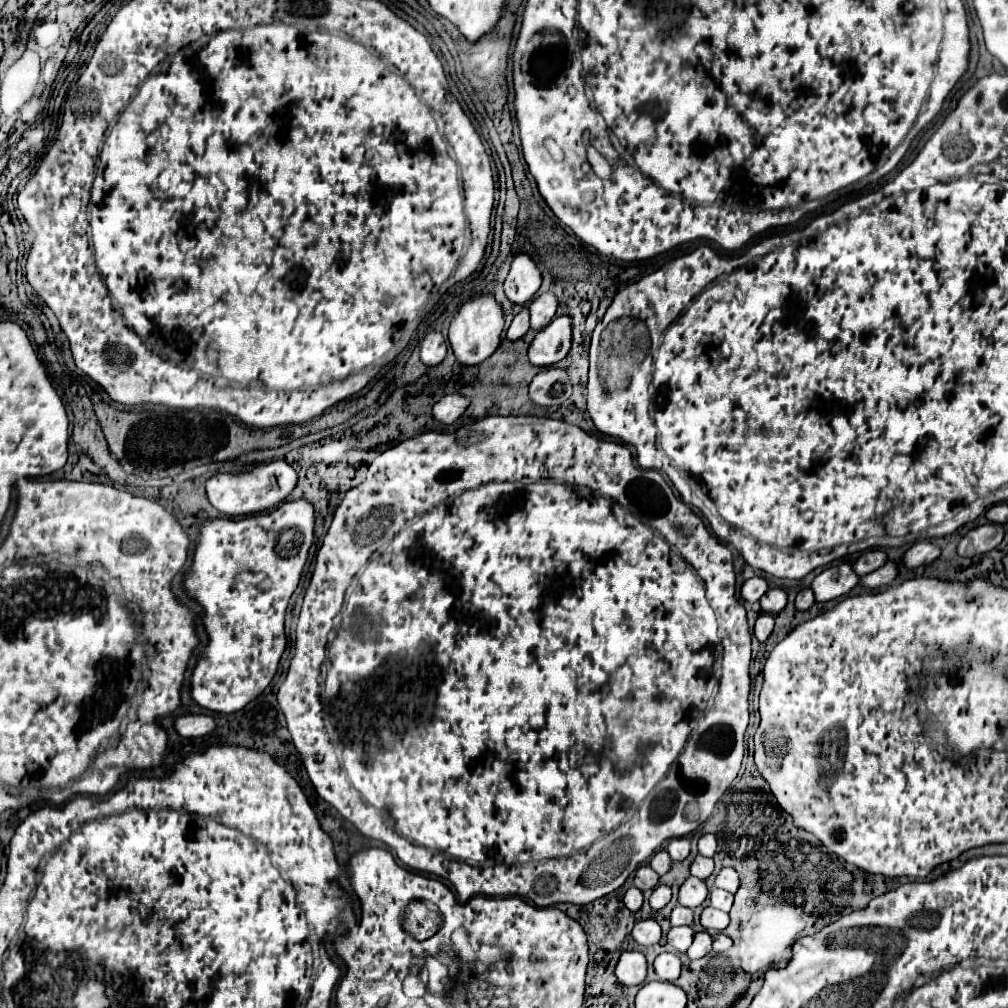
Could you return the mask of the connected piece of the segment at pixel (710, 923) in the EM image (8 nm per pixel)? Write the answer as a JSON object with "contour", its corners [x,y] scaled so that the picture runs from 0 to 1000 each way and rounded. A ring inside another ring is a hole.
{"contour":[[[701,899],[701,901],[695,905],[695,919],[697,919],[699,923],[717,925],[717,923],[723,919],[723,907],[713,905],[713,903]]]}

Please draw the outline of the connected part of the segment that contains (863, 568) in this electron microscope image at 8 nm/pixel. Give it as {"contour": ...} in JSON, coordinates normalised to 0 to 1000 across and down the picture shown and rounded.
{"contour":[[[862,546],[862,548],[858,548],[858,550],[854,550],[850,554],[850,558],[846,560],[846,563],[848,563],[848,567],[852,571],[860,571],[866,565],[874,563],[878,558],[880,558],[880,550],[876,546]]]}

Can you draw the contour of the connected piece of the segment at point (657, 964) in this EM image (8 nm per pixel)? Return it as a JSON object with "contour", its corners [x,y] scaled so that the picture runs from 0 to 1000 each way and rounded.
{"contour":[[[654,946],[648,954],[650,966],[654,968],[654,972],[662,972],[662,974],[670,974],[676,966],[676,952],[670,946]]]}

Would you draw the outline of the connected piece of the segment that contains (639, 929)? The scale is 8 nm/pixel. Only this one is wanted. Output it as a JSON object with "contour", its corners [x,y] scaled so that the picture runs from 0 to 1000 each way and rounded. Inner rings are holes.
{"contour":[[[644,911],[644,913],[636,913],[630,917],[628,921],[628,931],[632,937],[638,937],[638,938],[648,938],[654,935],[656,931],[656,919]]]}

